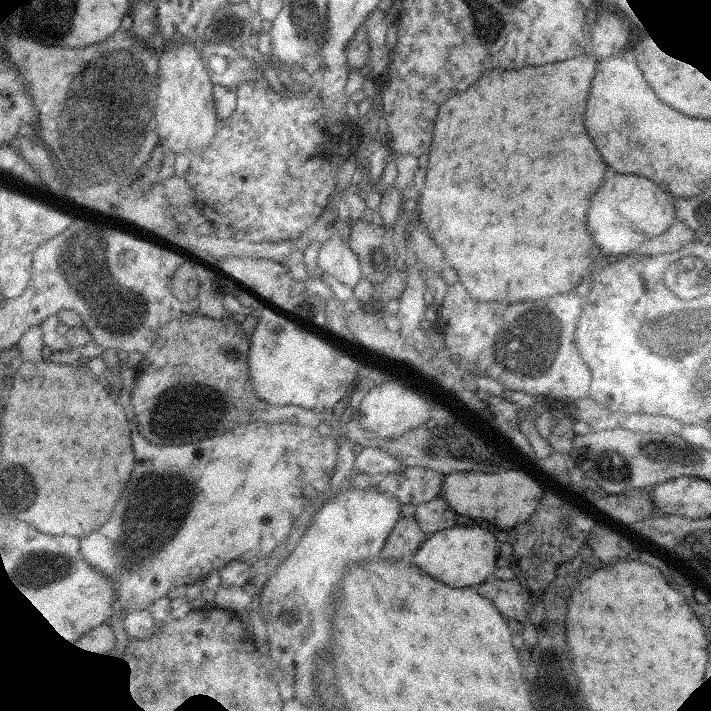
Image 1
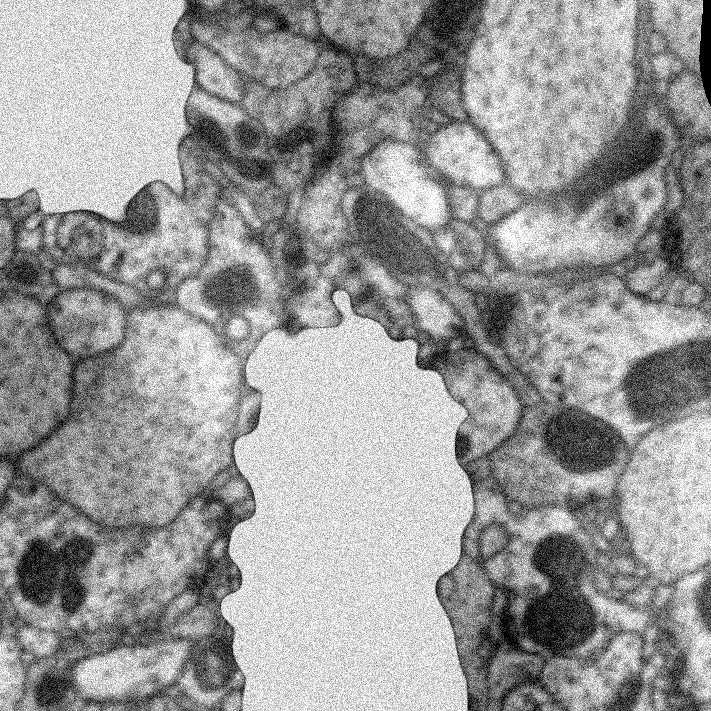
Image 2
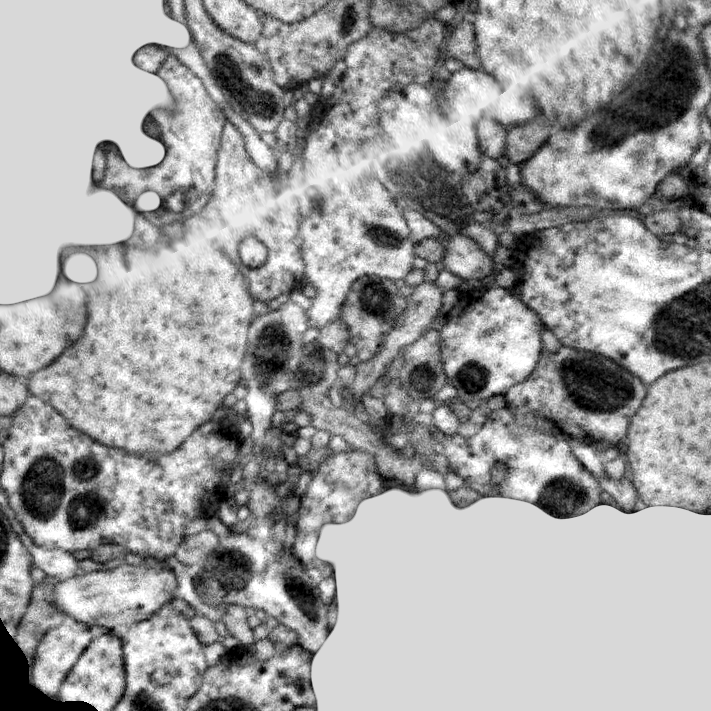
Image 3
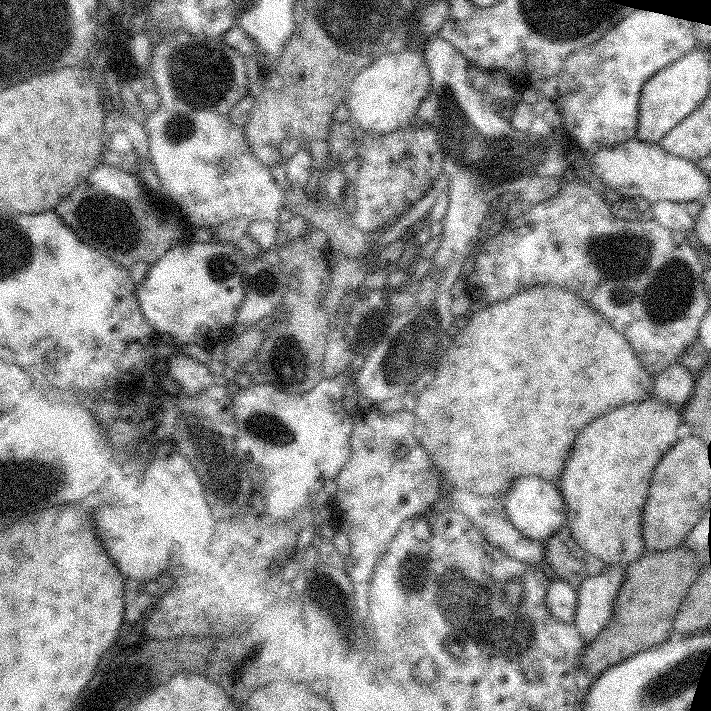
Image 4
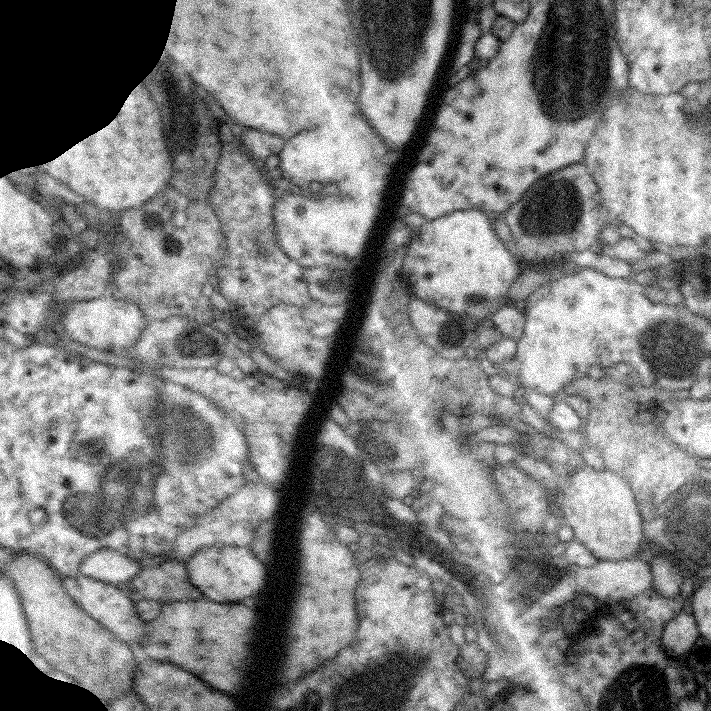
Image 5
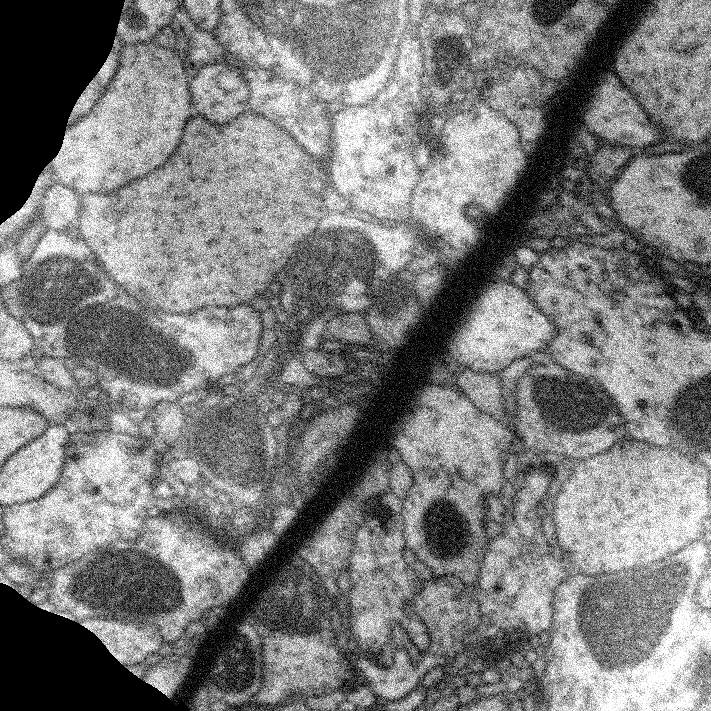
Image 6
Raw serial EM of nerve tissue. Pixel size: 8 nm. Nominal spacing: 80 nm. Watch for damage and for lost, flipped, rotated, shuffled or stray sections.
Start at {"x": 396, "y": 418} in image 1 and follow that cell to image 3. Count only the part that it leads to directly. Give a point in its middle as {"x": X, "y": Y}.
{"x": 464, "y": 258}

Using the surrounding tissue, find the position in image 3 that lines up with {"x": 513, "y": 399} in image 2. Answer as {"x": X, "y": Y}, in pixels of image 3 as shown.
{"x": 528, "y": 338}

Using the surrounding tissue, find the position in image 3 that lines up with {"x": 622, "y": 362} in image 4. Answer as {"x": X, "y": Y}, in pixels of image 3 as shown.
{"x": 64, "y": 406}

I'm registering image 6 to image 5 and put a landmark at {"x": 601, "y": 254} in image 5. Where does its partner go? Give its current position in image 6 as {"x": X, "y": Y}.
{"x": 528, "y": 459}

